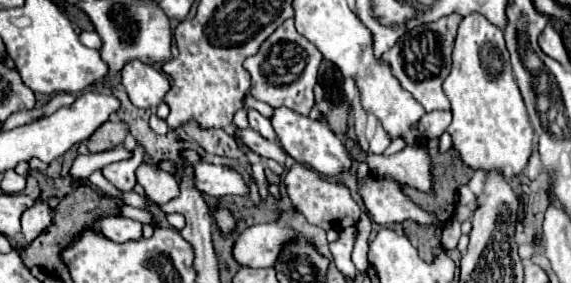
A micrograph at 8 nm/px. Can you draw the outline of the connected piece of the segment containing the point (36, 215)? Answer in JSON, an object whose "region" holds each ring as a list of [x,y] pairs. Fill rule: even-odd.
{"region":[[[37,201],[33,207],[29,207],[21,217],[25,241],[31,243],[33,239],[37,239],[37,235],[41,235],[41,231],[45,231],[45,227],[49,227],[51,221],[53,221],[53,215],[49,213],[47,203]]]}

